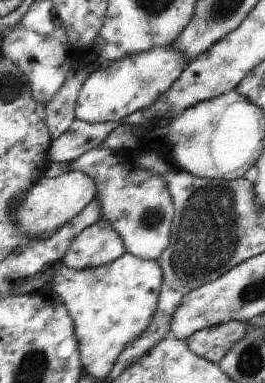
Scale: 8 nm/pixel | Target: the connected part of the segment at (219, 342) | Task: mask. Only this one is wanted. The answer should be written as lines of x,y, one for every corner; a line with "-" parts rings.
233,320
226,324
199,330
184,342
188,350
196,356
218,364
233,348
233,344
237,344
245,336
248,326
248,323

